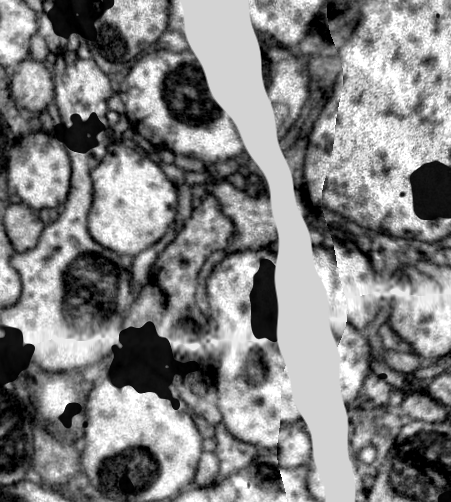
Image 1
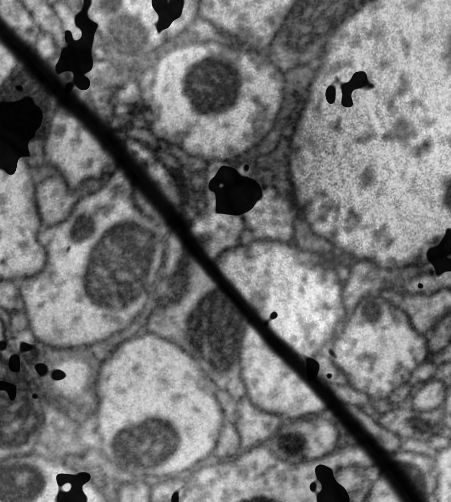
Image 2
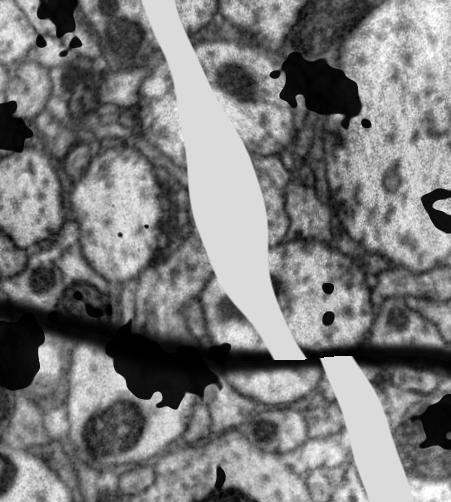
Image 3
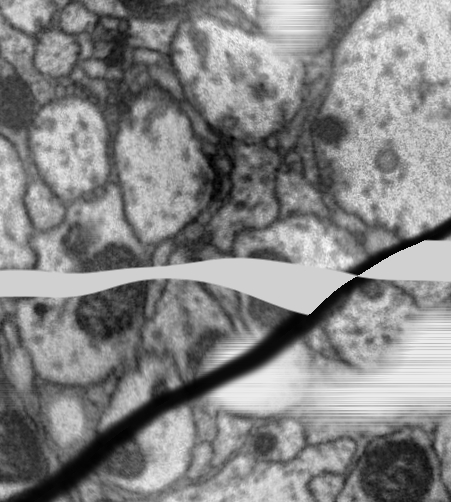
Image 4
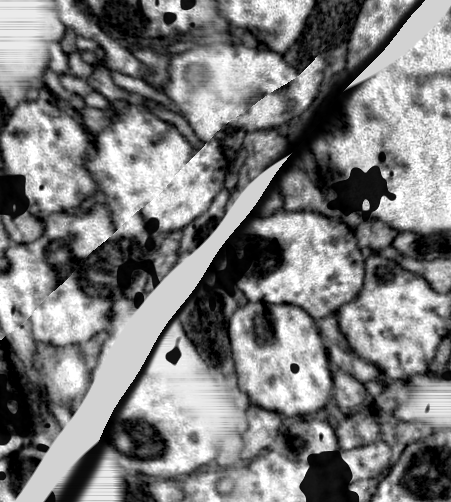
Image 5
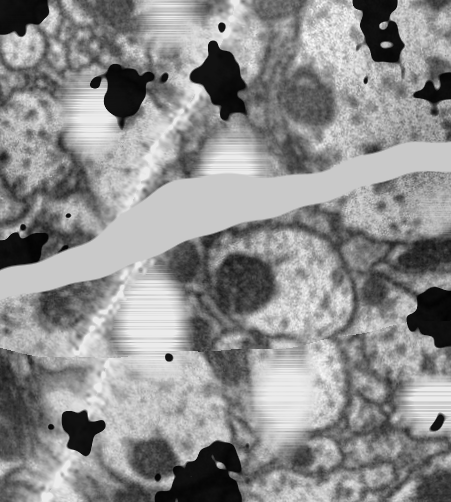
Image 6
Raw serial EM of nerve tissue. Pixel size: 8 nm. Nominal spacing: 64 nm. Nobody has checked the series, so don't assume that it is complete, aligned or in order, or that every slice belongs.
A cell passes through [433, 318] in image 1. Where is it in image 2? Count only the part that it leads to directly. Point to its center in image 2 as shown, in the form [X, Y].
[378, 351]

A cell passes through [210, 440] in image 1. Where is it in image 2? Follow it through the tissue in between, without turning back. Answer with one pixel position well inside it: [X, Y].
[230, 407]

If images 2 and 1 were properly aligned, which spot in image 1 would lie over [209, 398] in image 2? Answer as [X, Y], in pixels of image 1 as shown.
[188, 426]

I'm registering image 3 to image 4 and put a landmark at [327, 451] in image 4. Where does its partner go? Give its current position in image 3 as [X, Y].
[327, 442]

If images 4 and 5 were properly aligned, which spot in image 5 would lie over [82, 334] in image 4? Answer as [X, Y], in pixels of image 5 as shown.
[84, 299]

